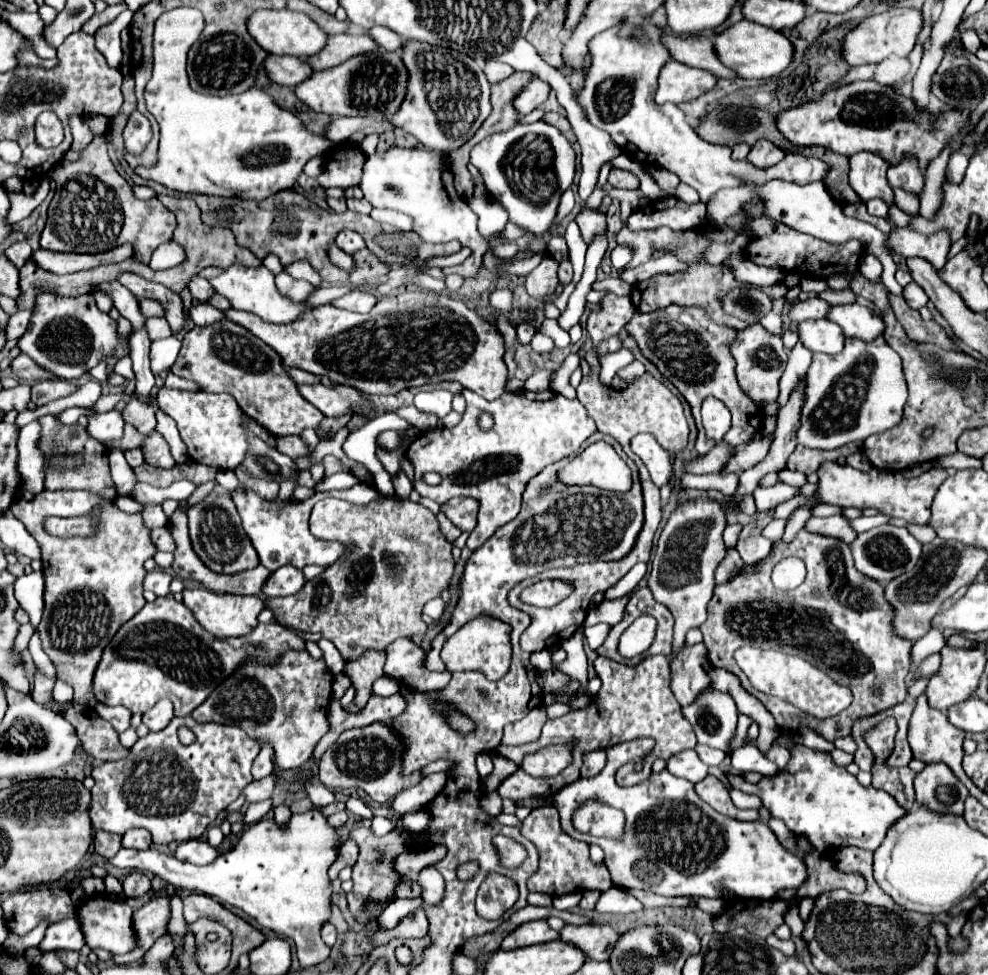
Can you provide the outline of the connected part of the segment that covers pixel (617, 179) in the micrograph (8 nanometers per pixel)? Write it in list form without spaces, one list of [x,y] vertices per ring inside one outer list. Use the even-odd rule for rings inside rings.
[[[611,170],[609,172],[609,184],[613,188],[623,188],[623,190],[637,190],[639,188],[639,178],[629,172],[629,170]]]

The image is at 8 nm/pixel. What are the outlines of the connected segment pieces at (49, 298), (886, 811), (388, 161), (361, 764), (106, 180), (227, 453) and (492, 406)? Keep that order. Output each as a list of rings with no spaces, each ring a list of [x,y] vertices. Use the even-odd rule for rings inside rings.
[[[39,292],[33,304],[31,322],[19,338],[17,348],[55,376],[77,380],[81,374],[99,364],[109,352],[123,356],[127,342],[117,338],[117,322],[97,308],[93,294],[67,298],[53,292]]]
[[[803,744],[789,748],[791,760],[775,776],[765,776],[757,784],[749,784],[739,774],[725,772],[731,788],[747,794],[757,794],[769,812],[783,820],[787,828],[795,834],[805,834],[809,842],[825,852],[827,848],[839,846],[859,846],[865,850],[877,850],[885,840],[887,830],[907,814],[905,808],[897,804],[893,796],[873,786],[863,787],[853,774],[845,768],[835,766],[831,754],[821,750],[811,750]]]
[[[389,148],[387,152],[375,152],[365,162],[359,188],[375,208],[391,208],[411,216],[413,230],[425,242],[459,240],[463,246],[469,246],[473,250],[471,258],[467,258],[461,266],[451,268],[451,272],[459,272],[463,278],[477,274],[483,262],[483,254],[489,248],[489,242],[483,240],[477,232],[477,216],[471,212],[467,202],[455,192],[445,156],[433,150],[415,148]]]
[[[375,722],[375,724],[369,724],[367,728],[353,728],[353,730],[343,732],[337,738],[337,742],[331,748],[327,748],[327,752],[321,756],[321,762],[319,762],[319,780],[321,780],[321,784],[325,784],[331,790],[337,790],[337,788],[361,788],[375,802],[387,804],[387,802],[391,802],[391,798],[399,790],[405,790],[407,786],[413,786],[415,782],[421,780],[419,772],[413,772],[409,778],[401,776],[399,774],[399,766],[401,766],[401,760],[399,760],[399,740],[395,738],[395,734],[391,734],[389,724]]]
[[[101,134],[93,136],[93,142],[81,152],[79,160],[59,162],[49,176],[57,182],[57,190],[49,204],[49,218],[41,234],[41,248],[95,254],[115,246],[131,244],[133,258],[149,264],[151,254],[163,242],[171,240],[175,216],[157,198],[135,198],[131,186],[115,170]]]
[[[161,388],[157,394],[159,408],[169,414],[187,446],[189,458],[207,458],[207,466],[217,466],[221,470],[233,470],[241,464],[247,450],[247,440],[243,428],[239,426],[241,410],[229,394],[211,392],[185,392],[177,388]],[[225,426],[225,428],[223,428]]]
[[[467,390],[467,410],[463,414],[461,424],[451,430],[438,427],[427,430],[427,432],[419,434],[409,444],[407,458],[415,466],[413,488],[421,496],[427,496],[439,504],[443,504],[445,500],[451,500],[455,496],[469,496],[469,498],[475,498],[479,502],[477,524],[475,530],[470,533],[469,540],[467,540],[467,548],[471,552],[475,552],[477,548],[483,546],[483,542],[487,542],[495,534],[497,528],[505,526],[507,522],[511,522],[519,514],[521,496],[525,492],[527,482],[535,474],[539,474],[543,470],[543,466],[571,456],[583,444],[583,440],[587,440],[595,430],[597,430],[597,426],[595,426],[593,418],[587,416],[587,412],[579,400],[567,400],[565,396],[561,396],[553,390],[545,390],[541,394],[529,392],[529,390],[505,392],[501,398],[494,401],[487,401],[481,398],[479,394],[473,394]],[[482,412],[489,412],[495,418],[493,428],[487,432],[483,432],[479,428],[479,416]],[[427,472],[441,474],[441,484],[437,484],[437,486],[425,484],[423,474],[427,474]]]

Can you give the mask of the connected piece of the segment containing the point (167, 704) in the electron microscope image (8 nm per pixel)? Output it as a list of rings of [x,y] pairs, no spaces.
[[[163,698],[159,700],[151,710],[147,710],[143,714],[143,724],[151,730],[151,732],[159,732],[163,730],[163,726],[167,726],[167,722],[171,722],[173,718],[173,706],[171,700]]]

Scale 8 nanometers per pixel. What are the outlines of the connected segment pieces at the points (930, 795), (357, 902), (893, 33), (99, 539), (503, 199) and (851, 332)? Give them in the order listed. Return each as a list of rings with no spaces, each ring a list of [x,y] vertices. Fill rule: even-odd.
[[[943,764],[925,766],[915,778],[917,804],[937,812],[937,814],[963,814],[963,802],[967,798],[967,788],[947,770]]]
[[[355,828],[351,830],[349,838],[353,838],[359,846],[359,858],[353,866],[353,890],[347,894],[347,900],[349,900],[349,910],[355,914],[355,918],[359,918],[361,922],[367,922],[367,920],[376,920],[381,913],[367,914],[367,910],[363,910],[363,902],[367,900],[365,896],[371,896],[371,898],[387,898],[393,894],[395,890],[395,870],[393,870],[393,862],[395,858],[407,850],[407,832],[403,836],[401,830],[391,830],[387,836],[383,838],[377,838],[373,836],[371,828]],[[389,858],[391,858],[391,868],[389,868]]]
[[[907,8],[887,10],[883,14],[865,18],[859,26],[855,26],[851,32],[843,36],[841,58],[849,66],[863,66],[863,64],[879,64],[889,56],[907,56],[915,46],[915,38],[919,34],[921,22],[923,22],[921,12]]]
[[[43,490],[35,496],[35,500],[25,502],[17,500],[9,508],[15,518],[19,518],[29,534],[37,540],[41,548],[41,560],[43,560],[43,574],[45,574],[45,612],[43,620],[39,624],[39,634],[43,642],[43,650],[57,666],[57,678],[71,684],[75,690],[73,702],[79,702],[83,706],[95,706],[97,700],[91,694],[91,678],[95,672],[95,666],[99,664],[101,652],[111,642],[115,632],[121,624],[125,624],[129,618],[133,618],[143,606],[143,578],[145,568],[143,562],[152,558],[157,551],[150,539],[150,531],[145,528],[140,514],[127,514],[117,506],[117,498],[103,498],[101,494],[93,494],[87,490],[57,490],[49,492]],[[97,512],[99,524],[95,534],[91,536],[75,536],[75,538],[57,538],[45,532],[45,518],[47,516],[91,516]]]
[[[539,120],[533,126],[515,126],[507,132],[487,136],[471,150],[471,164],[481,172],[485,188],[491,194],[491,198],[499,202],[509,214],[509,222],[523,228],[529,236],[543,236],[549,232],[557,216],[559,198],[571,186],[575,176],[575,152],[571,144],[555,126],[549,126],[543,120]]]
[[[845,304],[845,306],[831,306],[827,318],[841,326],[843,336],[873,340],[875,336],[883,334],[883,320],[881,316],[873,314],[869,308],[859,304]]]

